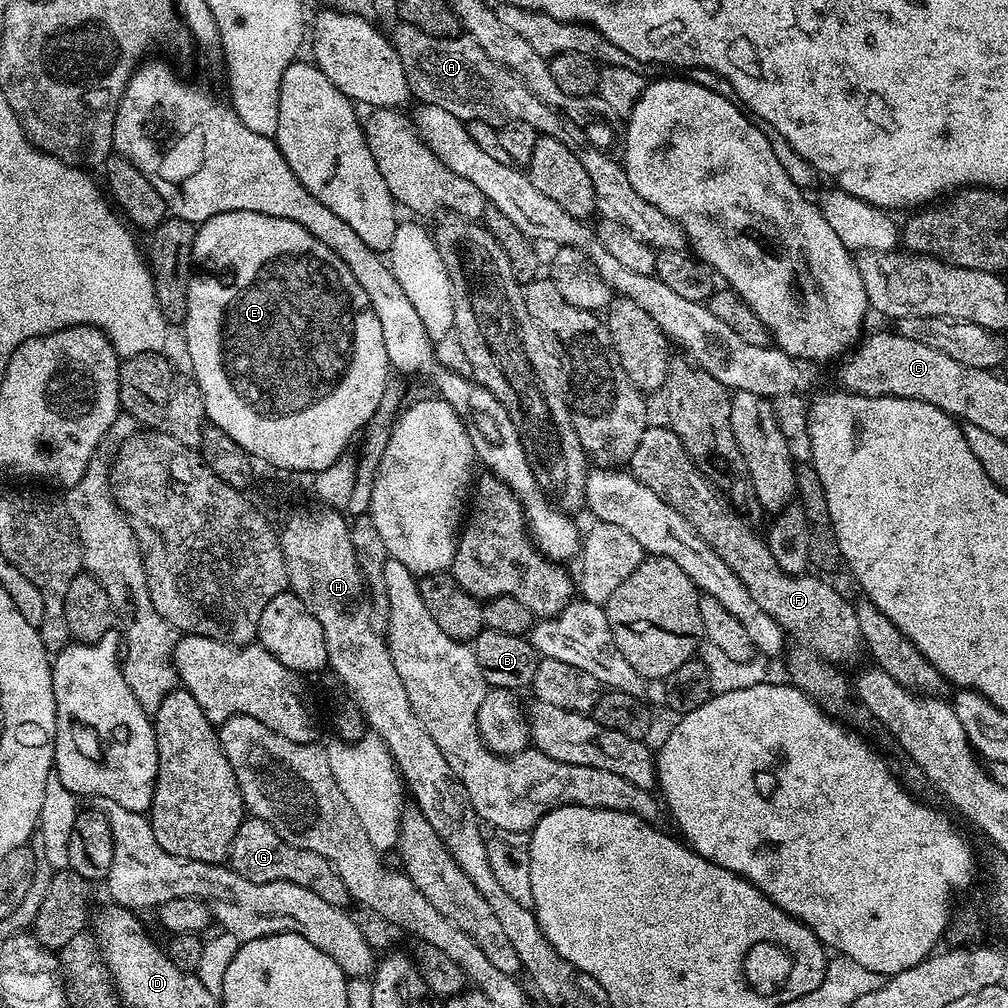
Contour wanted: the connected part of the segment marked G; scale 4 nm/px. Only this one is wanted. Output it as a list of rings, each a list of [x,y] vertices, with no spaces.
[[[246,818],[242,821],[238,826],[238,834],[234,834],[234,842],[230,842],[227,863],[232,871],[250,882],[265,884],[285,880],[309,888],[318,894],[318,898],[337,906],[347,905],[350,900],[346,886],[328,861],[310,850],[295,848],[293,844],[286,843],[264,820]]]

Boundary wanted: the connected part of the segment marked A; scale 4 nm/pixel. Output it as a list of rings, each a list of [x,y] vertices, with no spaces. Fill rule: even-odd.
[[[400,22],[397,25],[397,28],[390,32],[390,39],[396,47],[396,53],[400,55],[409,89],[417,101],[442,106],[442,110],[450,110],[450,114],[465,122],[477,120],[493,126],[500,126],[505,122],[519,122],[530,126],[538,134],[558,137],[565,135],[564,124],[556,117],[559,116],[557,109],[542,102],[516,73],[494,62],[486,54],[486,50],[482,50],[482,46],[478,46],[478,42],[471,40],[467,34],[454,38],[434,38],[409,24]]]

